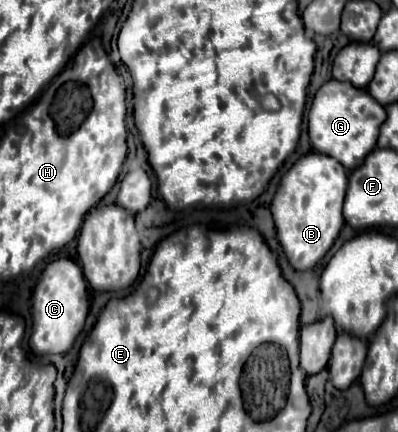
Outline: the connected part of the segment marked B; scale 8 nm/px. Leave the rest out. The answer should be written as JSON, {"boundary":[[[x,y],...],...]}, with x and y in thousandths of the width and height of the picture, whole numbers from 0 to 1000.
{"boundary":[[[781,350],[741,373],[711,405],[681,470],[681,493],[701,563],[741,623],[791,618],[832,576],[862,525],[862,456],[872,438],[872,396],[827,359]]]}

